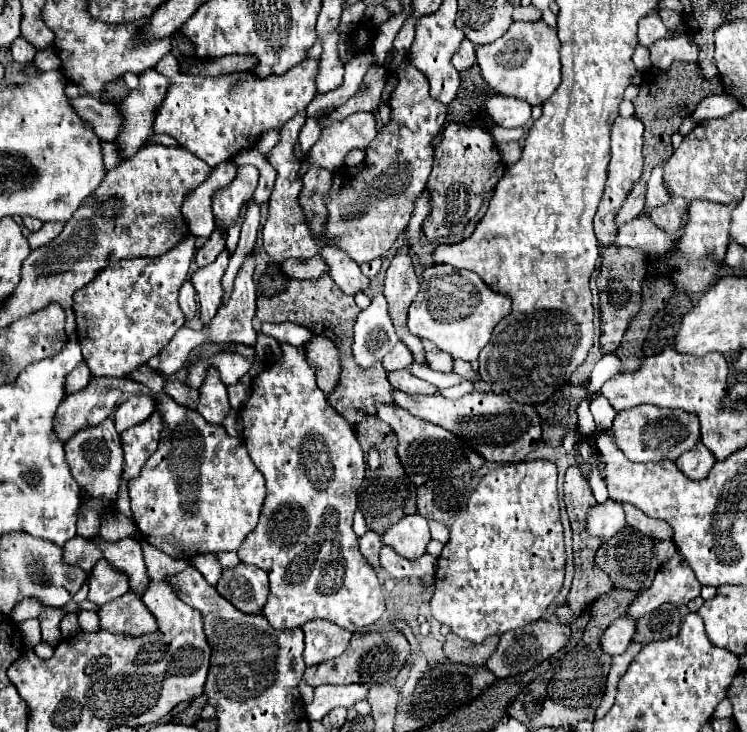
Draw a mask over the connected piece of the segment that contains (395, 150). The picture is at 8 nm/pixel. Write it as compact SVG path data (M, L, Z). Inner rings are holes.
M404 59L398 65L398 85L396 85L396 95L392 95L392 115L396 119L390 119L378 133L378 137L372 141L372 147L368 147L368 153L364 161L356 167L342 167L334 173L334 183L332 183L332 199L328 199L328 235L348 251L348 255L356 263L364 263L376 257L384 257L390 247L394 245L396 237L400 231L404 231L410 223L416 199L408 199L408 191L422 191L426 189L430 171L432 171L432 155L434 147L432 141L434 137L442 131L446 123L446 107L430 97L430 87L428 79L420 75L420 69L416 69L408 59Z

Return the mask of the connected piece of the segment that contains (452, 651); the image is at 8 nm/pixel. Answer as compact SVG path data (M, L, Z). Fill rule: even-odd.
M454 633L446 635L446 643L444 643L444 653L448 659L458 661L458 663L466 663L466 665L484 665L490 655L496 651L500 637L492 635L488 639L484 639L484 643L468 643L464 639L460 639Z

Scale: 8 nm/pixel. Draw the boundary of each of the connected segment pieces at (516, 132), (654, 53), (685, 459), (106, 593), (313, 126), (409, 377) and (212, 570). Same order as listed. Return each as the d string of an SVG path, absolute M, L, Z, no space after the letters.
M494 125L490 129L490 135L492 135L494 143L500 147L500 145L504 145L508 141L520 141L524 137L524 129L506 129L506 127Z
M688 35L658 39L650 45L652 65L658 69L668 69L674 61L696 61L698 45Z
M698 441L692 451L686 451L684 455L680 455L676 459L676 465L680 467L680 471L692 479L708 477L714 463L716 463L716 457L712 455L712 451L702 441Z
M102 559L90 571L88 587L90 587L88 601L96 603L96 605L104 605L104 603L124 595L128 591L130 583L128 583L128 575L124 571L110 567L110 563L106 563Z
M318 113L316 117L312 117L312 119L308 119L306 123L304 123L304 127L302 127L302 131L300 131L300 147L302 147L302 153L304 153L304 157L306 157L306 153L308 153L308 149L318 141L318 137L320 137L320 125L318 125L318 117L320 115L324 115L324 113Z
M400 369L400 371L388 373L388 381L390 381L390 385L392 385L394 389L400 389L400 391L404 391L404 393L408 393L408 395L418 395L418 393L422 393L422 395L432 395L432 393L438 391L434 385L430 385L430 383L426 383L426 381L422 381L422 379L418 379L418 377L414 377L414 375L410 373L410 369Z
M196 555L194 559L188 559L190 565L196 565L198 571L204 575L204 579L208 583L212 583L214 587L218 585L220 577L222 577L222 567L218 565L216 557L214 555Z

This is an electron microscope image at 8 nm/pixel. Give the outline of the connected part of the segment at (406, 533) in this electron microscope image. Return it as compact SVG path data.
M420 513L406 515L382 535L382 543L390 545L398 555L406 559L418 559L426 551L428 541L430 541L428 521Z

